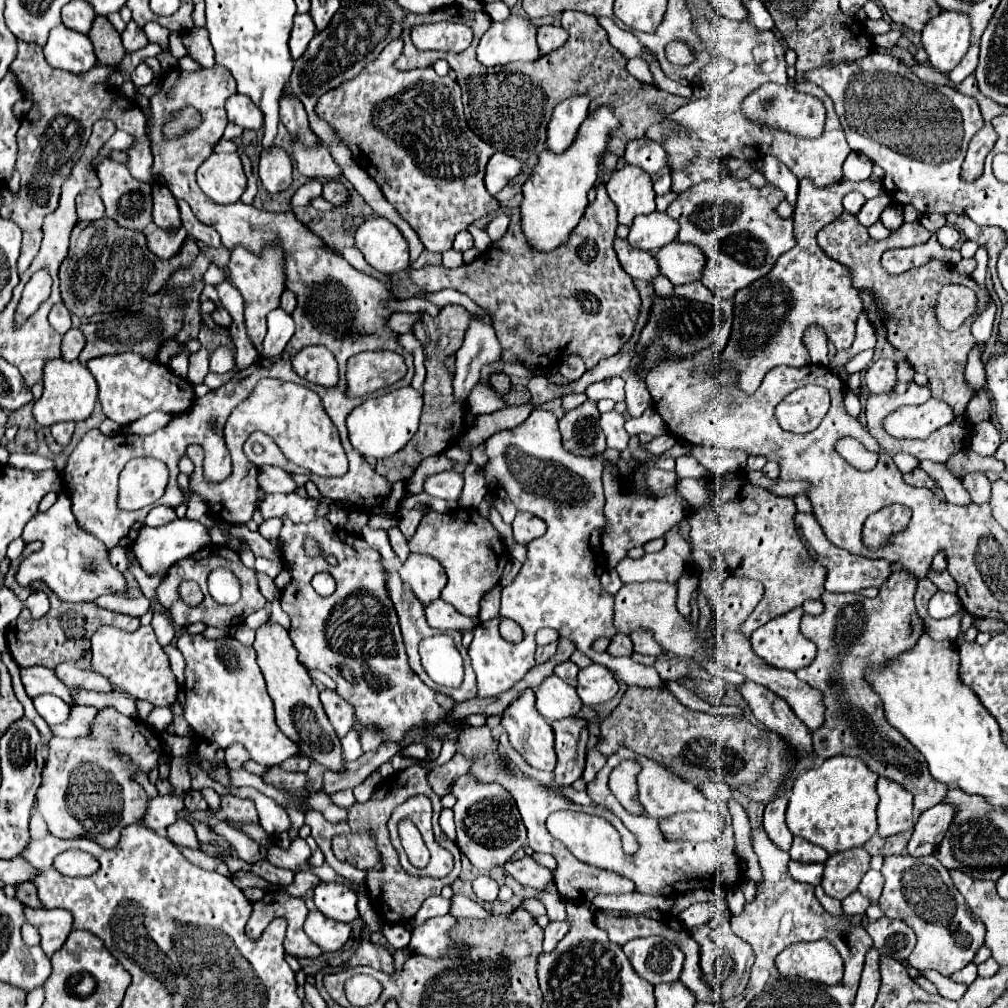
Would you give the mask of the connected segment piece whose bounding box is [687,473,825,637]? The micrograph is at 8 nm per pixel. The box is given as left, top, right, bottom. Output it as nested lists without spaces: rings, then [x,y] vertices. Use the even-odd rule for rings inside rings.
[[[709,473],[701,479],[705,485],[709,499],[703,509],[689,511],[689,541],[693,549],[703,551],[721,551],[729,571],[737,577],[745,579],[757,579],[765,587],[765,595],[761,603],[755,607],[755,611],[739,625],[739,631],[745,637],[751,637],[751,633],[773,619],[775,615],[783,615],[795,607],[799,607],[807,599],[819,599],[823,589],[825,571],[815,563],[793,525],[795,517],[795,503],[791,497],[777,497],[767,489],[745,485],[737,493],[729,493],[721,481]],[[801,555],[807,559],[807,563],[801,563]]]

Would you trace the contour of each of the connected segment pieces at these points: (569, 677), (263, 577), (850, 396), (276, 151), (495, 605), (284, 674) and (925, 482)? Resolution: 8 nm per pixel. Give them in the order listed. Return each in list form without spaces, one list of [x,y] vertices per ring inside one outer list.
[[[571,661],[559,663],[559,665],[555,667],[555,675],[557,675],[559,679],[563,679],[567,685],[575,685],[575,679],[577,679],[577,671],[579,671],[579,667],[577,667],[575,663],[571,663]]]
[[[256,573],[257,583],[262,595],[268,602],[272,602],[275,599],[276,585],[274,580],[264,573]]]
[[[847,390],[844,393],[844,405],[845,405],[846,411],[851,416],[858,419],[861,413],[862,407],[858,397],[855,394],[853,394],[851,390]]]
[[[273,145],[261,153],[259,177],[269,193],[285,191],[293,181],[291,171],[293,171],[293,161],[283,147]]]
[[[493,587],[487,591],[481,599],[481,609],[479,609],[479,621],[489,621],[499,615],[499,599],[501,599],[501,587]]]
[[[265,621],[257,629],[253,649],[257,651],[257,663],[267,681],[267,691],[275,703],[275,717],[277,717],[279,729],[283,729],[283,733],[289,735],[291,741],[299,745],[303,755],[313,757],[317,763],[321,763],[327,769],[333,769],[333,771],[343,769],[341,743],[323,711],[317,687],[307,675],[307,669],[297,661],[297,651],[289,639],[287,629],[283,629],[277,623]]]
[[[919,467],[909,471],[909,473],[905,473],[903,477],[905,477],[905,483],[911,483],[913,487],[927,487],[927,489],[935,489],[937,487],[937,481],[929,473],[919,469]]]

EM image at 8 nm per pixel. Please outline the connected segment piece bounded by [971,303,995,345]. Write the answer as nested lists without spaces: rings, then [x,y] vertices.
[[[991,303],[989,309],[983,311],[983,313],[977,317],[977,321],[973,323],[973,327],[971,327],[973,337],[975,337],[975,341],[977,341],[979,345],[985,343],[985,341],[989,339],[989,335],[991,335],[991,327],[993,327],[993,319],[995,319],[995,305]]]

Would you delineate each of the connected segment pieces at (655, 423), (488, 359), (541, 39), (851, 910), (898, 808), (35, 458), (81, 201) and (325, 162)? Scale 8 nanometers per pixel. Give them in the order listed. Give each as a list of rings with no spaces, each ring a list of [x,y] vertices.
[[[649,407],[645,409],[645,413],[639,417],[639,419],[631,419],[625,423],[625,431],[629,435],[637,435],[637,433],[649,433],[653,437],[657,435],[663,435],[665,433],[665,423],[659,415],[659,411],[655,411],[655,407]]]
[[[473,317],[471,331],[467,331],[467,339],[463,341],[463,347],[457,351],[457,371],[453,377],[455,401],[467,401],[471,389],[479,383],[481,367],[493,365],[499,359],[503,359],[503,349],[497,341],[493,327]]]
[[[541,25],[537,29],[537,45],[541,55],[547,55],[559,49],[567,41],[567,31],[559,25]]]
[[[855,891],[853,895],[849,895],[849,897],[843,901],[843,911],[845,911],[845,915],[855,915],[855,913],[863,915],[869,905],[871,905],[871,901],[869,901],[869,899],[863,899],[863,895],[859,895],[859,893]]]
[[[879,777],[877,793],[881,797],[877,805],[877,833],[891,837],[913,829],[913,795],[887,777]]]
[[[11,453],[9,455],[9,465],[21,467],[21,469],[31,469],[31,471],[41,471],[41,469],[51,469],[53,461],[47,457],[41,457],[37,453]]]
[[[87,189],[77,197],[77,215],[83,221],[95,221],[105,215],[105,207],[97,191]]]
[[[297,143],[295,145],[295,163],[297,163],[297,169],[301,175],[309,177],[309,179],[337,179],[341,177],[341,169],[337,167],[337,163],[331,159],[329,151],[325,147],[319,147],[315,151],[311,149],[305,149]]]

